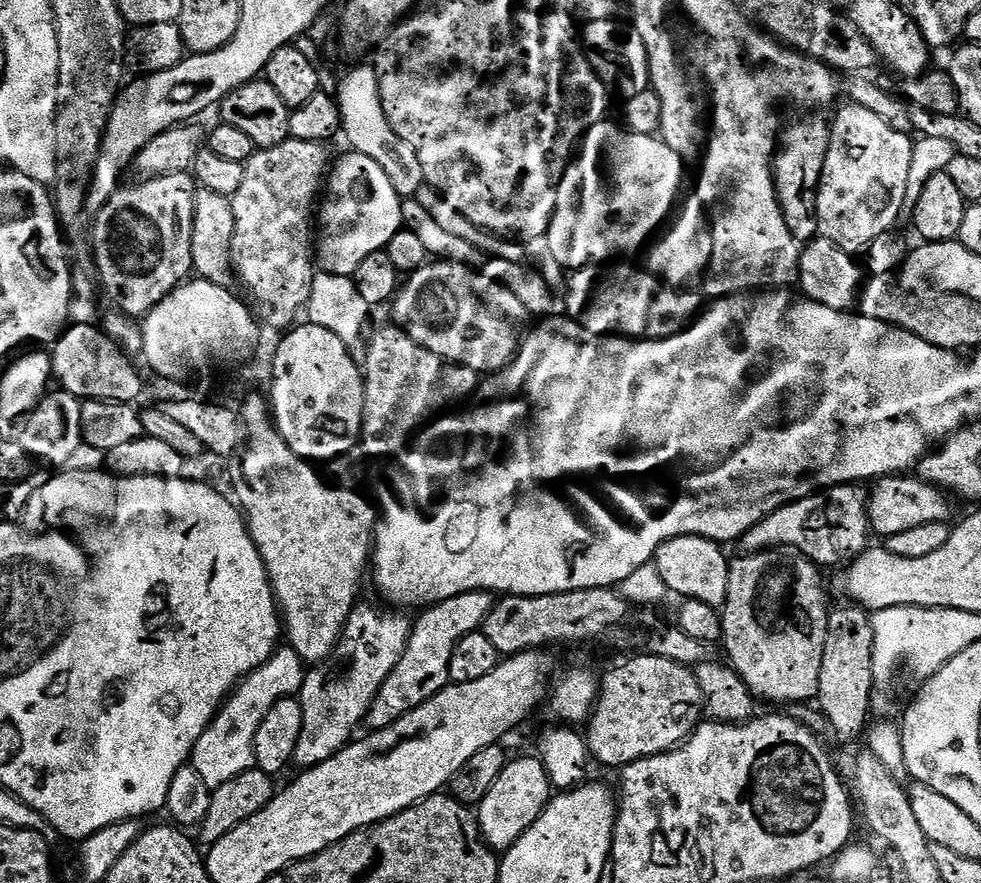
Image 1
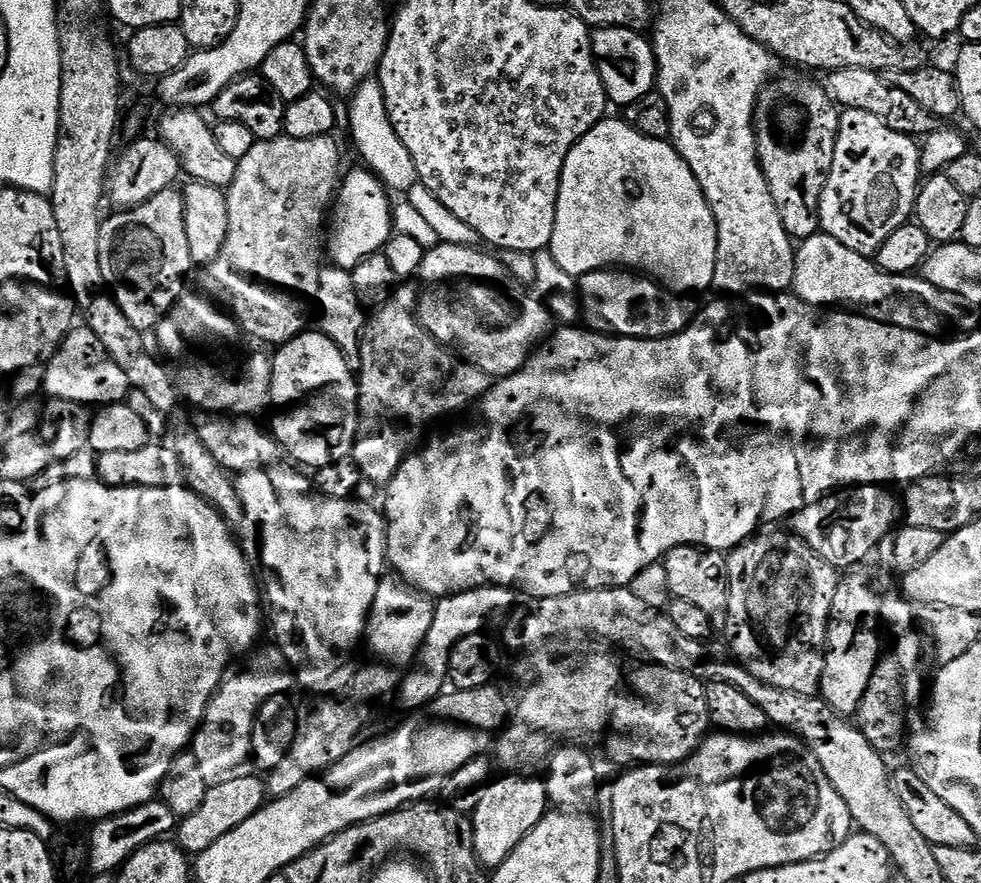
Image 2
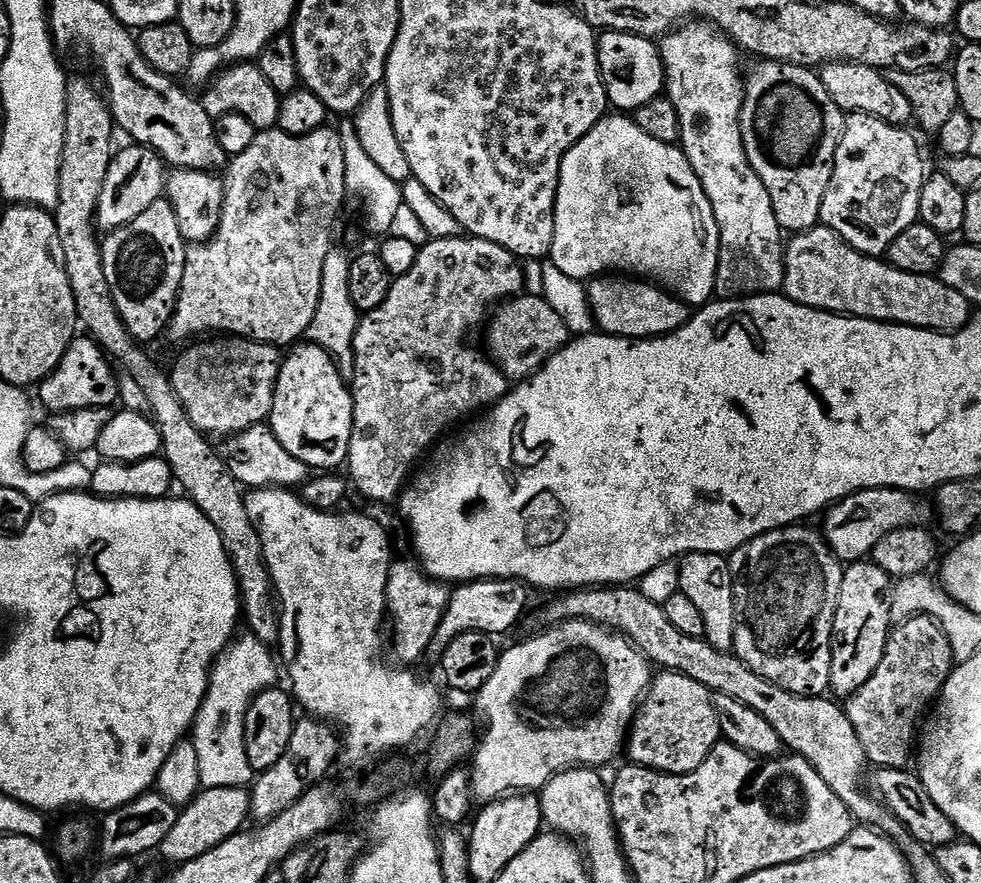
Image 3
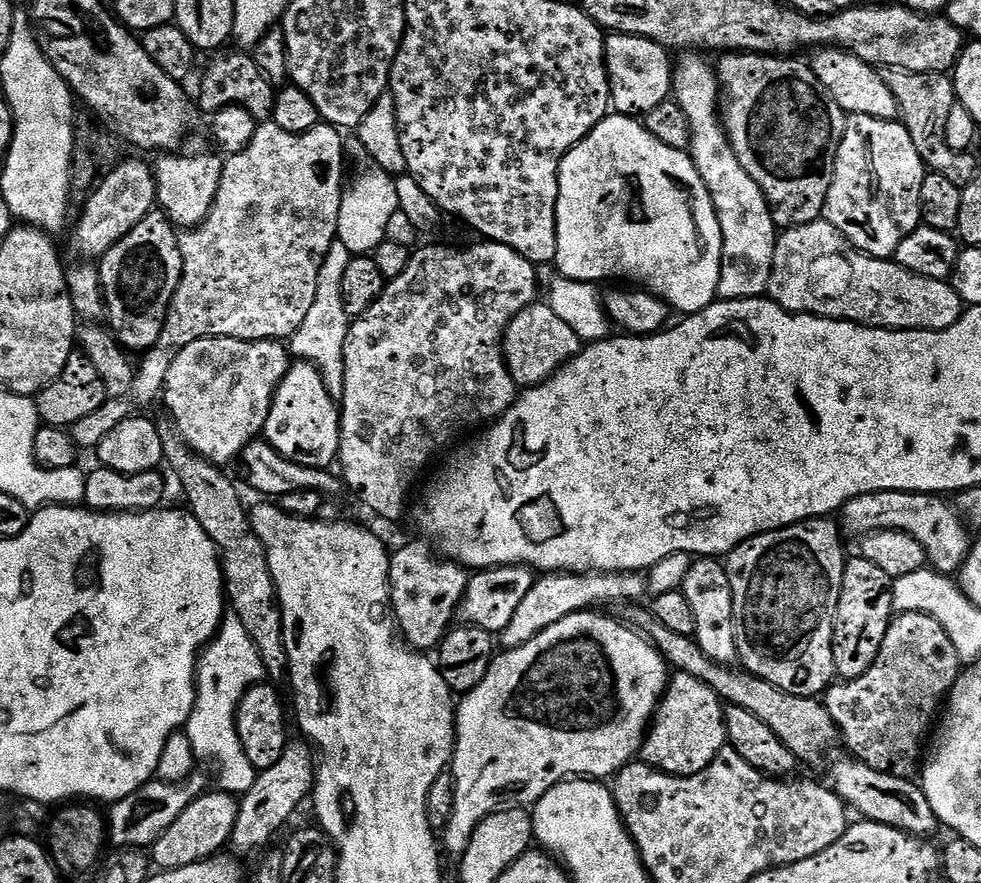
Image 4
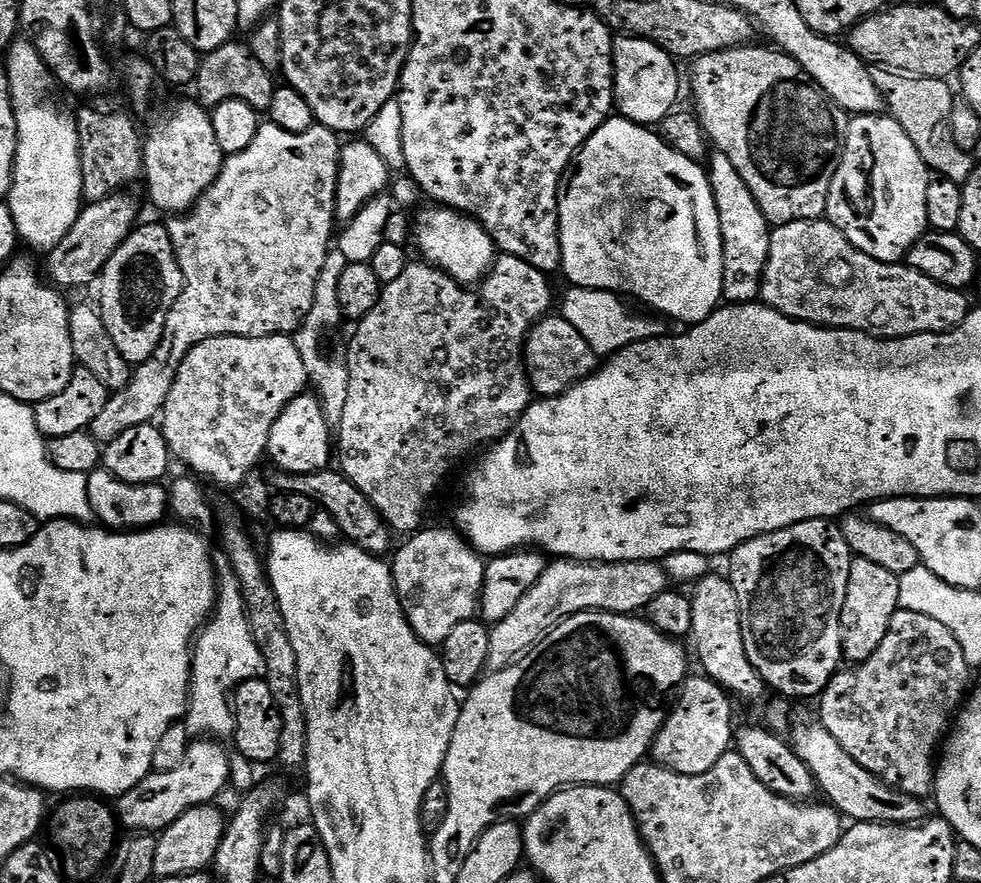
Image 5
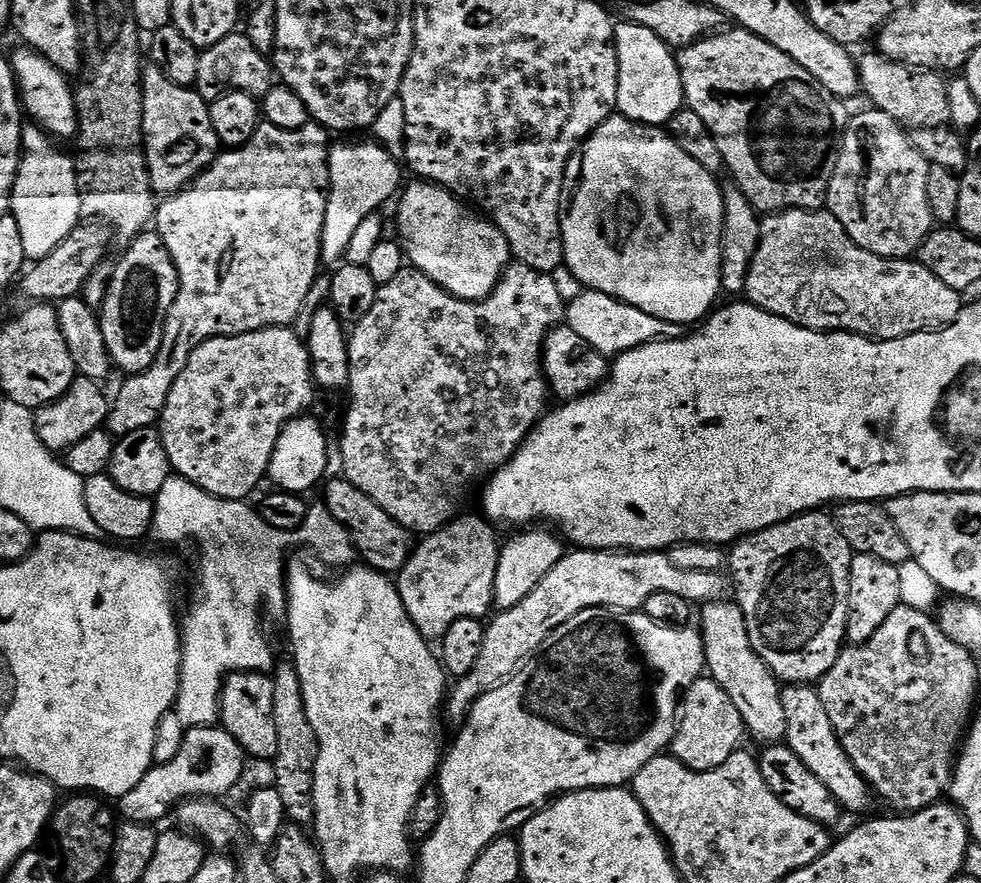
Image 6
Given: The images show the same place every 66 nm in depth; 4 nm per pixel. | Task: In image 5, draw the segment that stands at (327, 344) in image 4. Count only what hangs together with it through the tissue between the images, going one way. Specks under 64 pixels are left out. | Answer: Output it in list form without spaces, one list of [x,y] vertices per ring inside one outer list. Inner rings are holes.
[[[337,248],[331,249],[319,272],[318,282],[315,284],[314,305],[310,314],[304,319],[300,327],[293,333],[293,340],[298,347],[298,354],[302,357],[306,366],[307,376],[311,387],[314,389],[317,399],[323,406],[323,414],[326,416],[327,428],[333,434],[339,433],[342,426],[342,417],[346,411],[347,395],[349,393],[349,372],[347,365],[332,360],[328,362],[322,352],[322,344],[326,334],[332,331],[339,323],[343,323],[341,306],[338,303],[338,278],[349,264],[344,254]]]

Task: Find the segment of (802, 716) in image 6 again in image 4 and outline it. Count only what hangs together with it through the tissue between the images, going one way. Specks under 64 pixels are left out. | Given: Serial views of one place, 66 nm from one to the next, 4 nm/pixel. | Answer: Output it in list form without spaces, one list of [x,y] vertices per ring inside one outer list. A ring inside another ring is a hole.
[[[847,759],[833,766],[830,784],[845,805],[855,815],[857,812],[857,817],[873,820],[875,824],[901,828],[910,836],[931,837],[931,832],[938,828],[938,821],[923,787],[915,779],[894,778],[894,774],[882,774],[861,760]]]

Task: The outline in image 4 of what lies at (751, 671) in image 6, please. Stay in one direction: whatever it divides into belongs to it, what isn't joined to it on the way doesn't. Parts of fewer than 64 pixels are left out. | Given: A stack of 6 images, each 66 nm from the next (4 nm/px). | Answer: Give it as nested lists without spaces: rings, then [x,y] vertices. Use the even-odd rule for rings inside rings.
[[[716,558],[693,559],[682,590],[686,594],[686,602],[690,602],[694,609],[694,638],[698,646],[702,646],[702,654],[719,664],[735,665],[740,659],[740,651],[734,618],[734,594],[727,567]]]

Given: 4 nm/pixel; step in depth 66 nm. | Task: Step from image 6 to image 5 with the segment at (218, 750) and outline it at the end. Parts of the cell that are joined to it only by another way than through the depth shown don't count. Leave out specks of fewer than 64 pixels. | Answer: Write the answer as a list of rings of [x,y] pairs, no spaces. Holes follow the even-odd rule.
[[[196,738],[186,750],[185,761],[176,770],[148,773],[138,786],[115,801],[114,815],[121,829],[132,834],[159,834],[168,828],[186,810],[197,808],[199,804],[211,804],[216,795],[229,787],[232,779],[232,756],[224,749],[223,743],[211,738]]]

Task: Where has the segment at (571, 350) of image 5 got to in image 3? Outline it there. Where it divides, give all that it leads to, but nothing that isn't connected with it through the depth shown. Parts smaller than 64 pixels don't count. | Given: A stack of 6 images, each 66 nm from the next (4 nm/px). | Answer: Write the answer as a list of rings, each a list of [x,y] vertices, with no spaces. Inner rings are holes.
[[[521,294],[503,301],[491,313],[486,324],[487,355],[509,382],[529,380],[554,353],[566,347],[570,339],[565,322],[554,312],[553,307],[547,304],[544,297],[540,294],[528,295]]]

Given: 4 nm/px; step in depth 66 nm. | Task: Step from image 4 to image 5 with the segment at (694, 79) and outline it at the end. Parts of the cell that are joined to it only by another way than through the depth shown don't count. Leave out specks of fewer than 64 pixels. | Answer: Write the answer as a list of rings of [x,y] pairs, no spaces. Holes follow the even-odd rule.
[[[719,150],[711,153],[711,160],[712,165],[707,165],[706,171],[708,173],[708,181],[712,187],[712,193],[714,194],[714,202],[716,203],[718,218],[720,219],[720,233],[724,243],[723,299],[734,304],[747,304],[755,301],[760,295],[760,280],[764,277],[766,262],[770,254],[770,238],[772,233],[768,219],[762,214],[762,210],[758,206],[750,186],[746,186],[742,174],[738,174],[738,170],[734,170],[734,162],[730,162],[730,158],[726,153]]]

